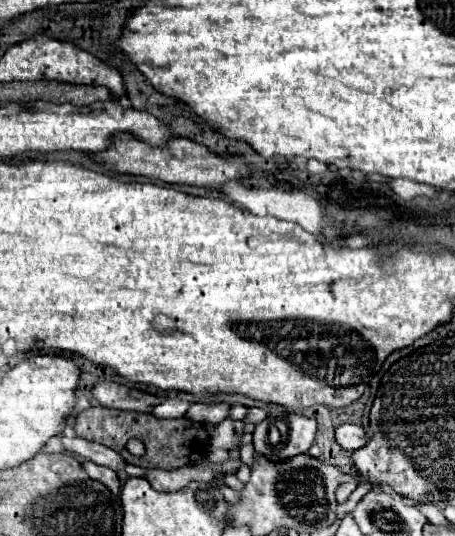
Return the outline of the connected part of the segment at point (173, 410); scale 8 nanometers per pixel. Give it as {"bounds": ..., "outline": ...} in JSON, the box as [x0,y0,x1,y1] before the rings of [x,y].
{"bounds":[154,398,192,418],"outline":[[[174,398],[174,400],[164,400],[160,406],[154,408],[154,412],[160,418],[180,418],[180,416],[184,416],[188,412],[190,406],[192,406],[192,402]]]}

